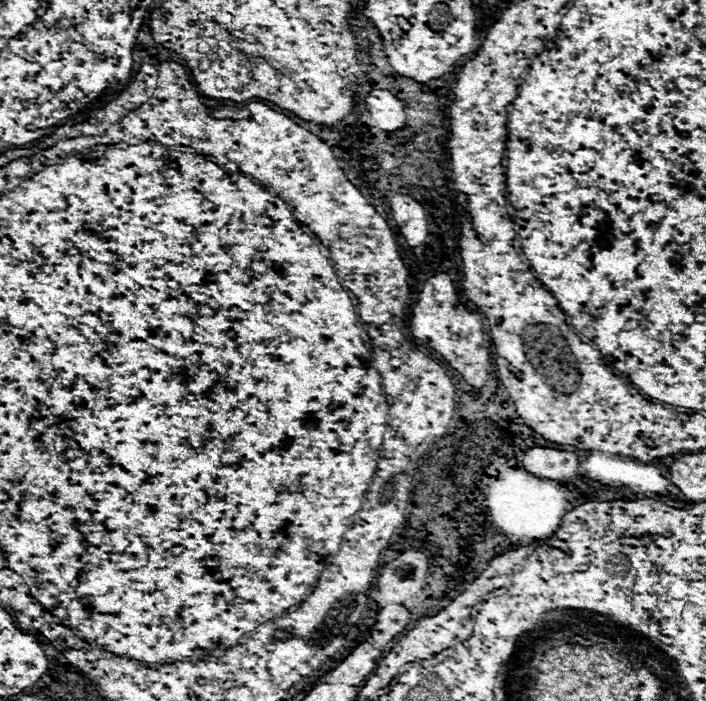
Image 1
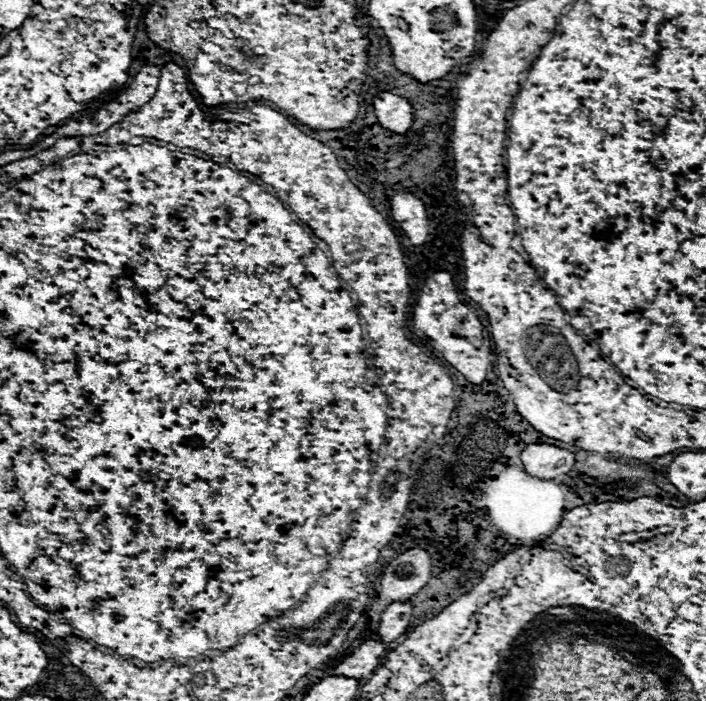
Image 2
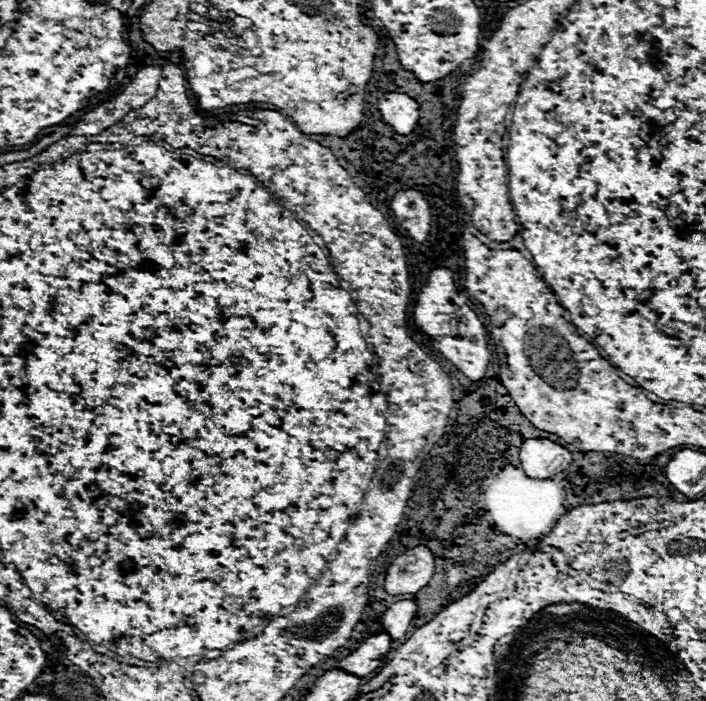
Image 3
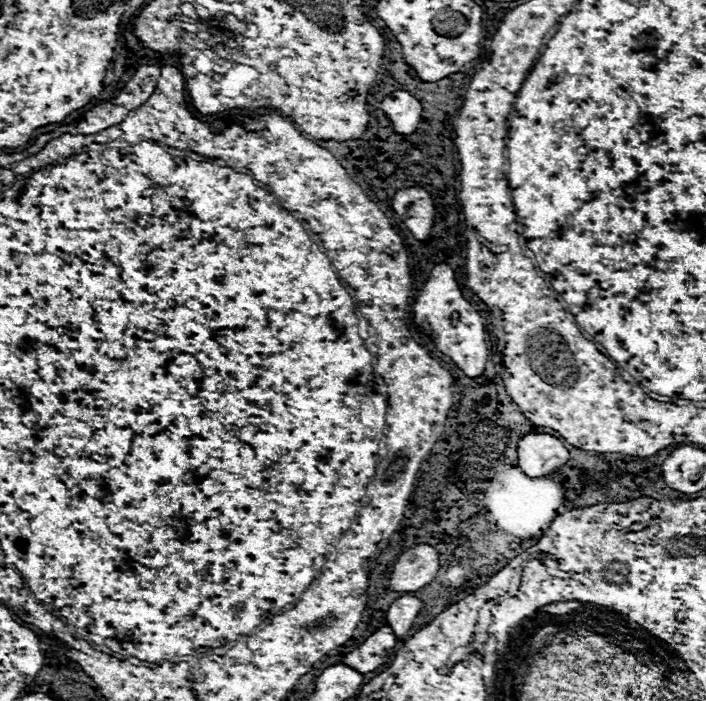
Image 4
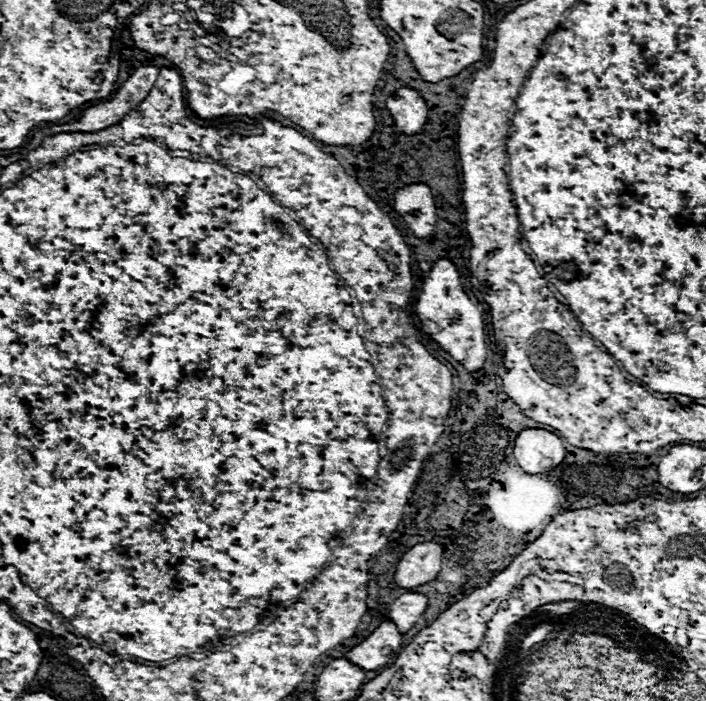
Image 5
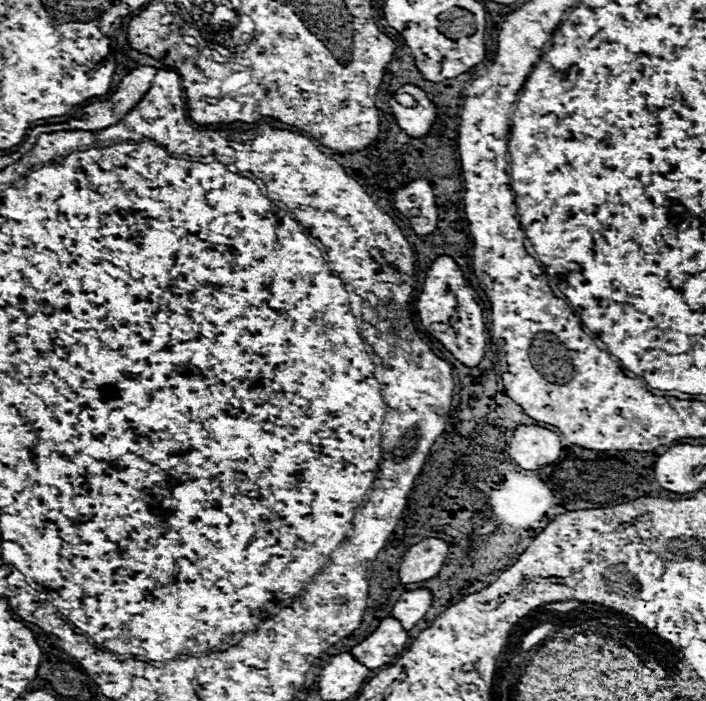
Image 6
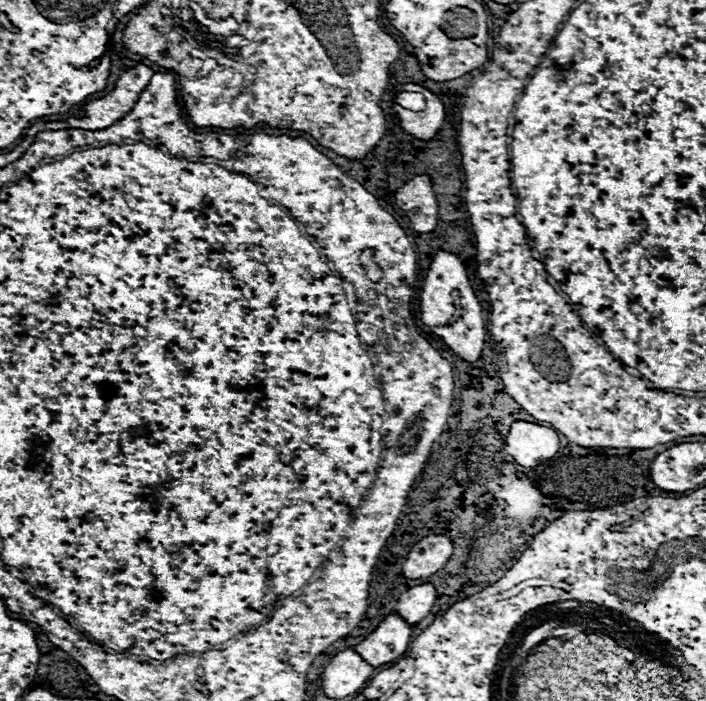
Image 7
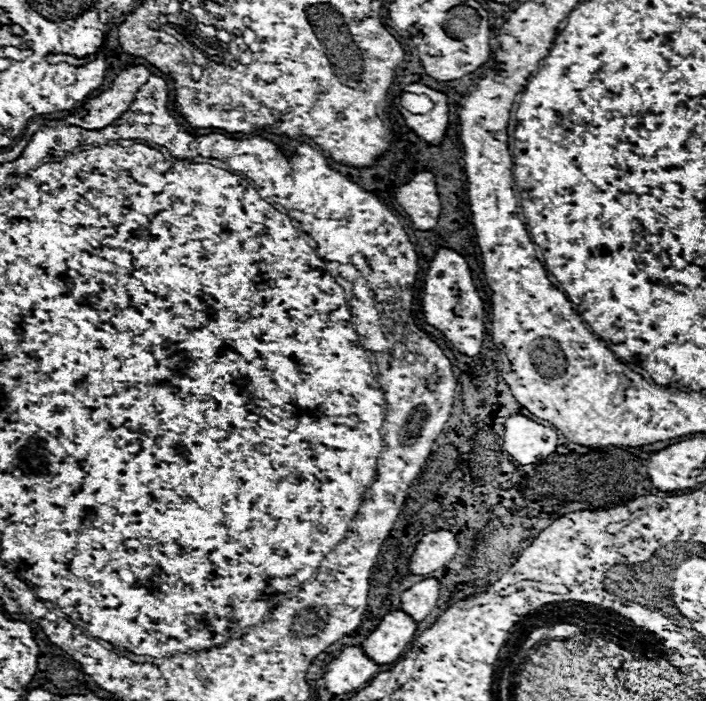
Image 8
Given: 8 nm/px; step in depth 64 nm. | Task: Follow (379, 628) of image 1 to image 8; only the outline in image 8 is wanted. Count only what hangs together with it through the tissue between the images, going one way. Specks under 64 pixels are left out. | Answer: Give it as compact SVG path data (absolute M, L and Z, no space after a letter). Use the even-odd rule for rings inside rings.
M426 578L422 582L416 582L402 594L400 610L404 610L408 616L420 622L432 612L432 608L438 602L438 596L440 596L440 582L436 578Z

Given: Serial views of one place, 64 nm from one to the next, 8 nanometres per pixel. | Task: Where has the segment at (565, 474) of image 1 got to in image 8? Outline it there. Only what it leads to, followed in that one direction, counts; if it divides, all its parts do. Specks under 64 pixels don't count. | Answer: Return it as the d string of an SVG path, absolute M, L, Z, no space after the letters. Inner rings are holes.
M512 414L504 422L504 450L518 464L534 464L552 454L558 446L558 434L522 414Z

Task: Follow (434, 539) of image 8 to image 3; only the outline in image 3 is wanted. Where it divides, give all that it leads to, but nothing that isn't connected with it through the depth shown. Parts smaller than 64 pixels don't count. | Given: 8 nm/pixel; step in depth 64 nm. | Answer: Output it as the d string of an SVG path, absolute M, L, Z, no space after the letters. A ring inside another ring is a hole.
M416 546L400 554L388 566L384 588L390 596L416 594L420 588L424 588L432 580L434 570L436 570L436 564L430 548Z

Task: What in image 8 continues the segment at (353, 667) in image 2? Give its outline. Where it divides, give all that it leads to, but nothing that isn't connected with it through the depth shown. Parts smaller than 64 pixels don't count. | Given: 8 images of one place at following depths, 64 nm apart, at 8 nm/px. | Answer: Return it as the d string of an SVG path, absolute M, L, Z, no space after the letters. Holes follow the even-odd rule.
M402 610L388 612L378 628L364 640L362 648L368 658L378 664L390 664L402 656L406 646L412 642L416 632L416 622Z

